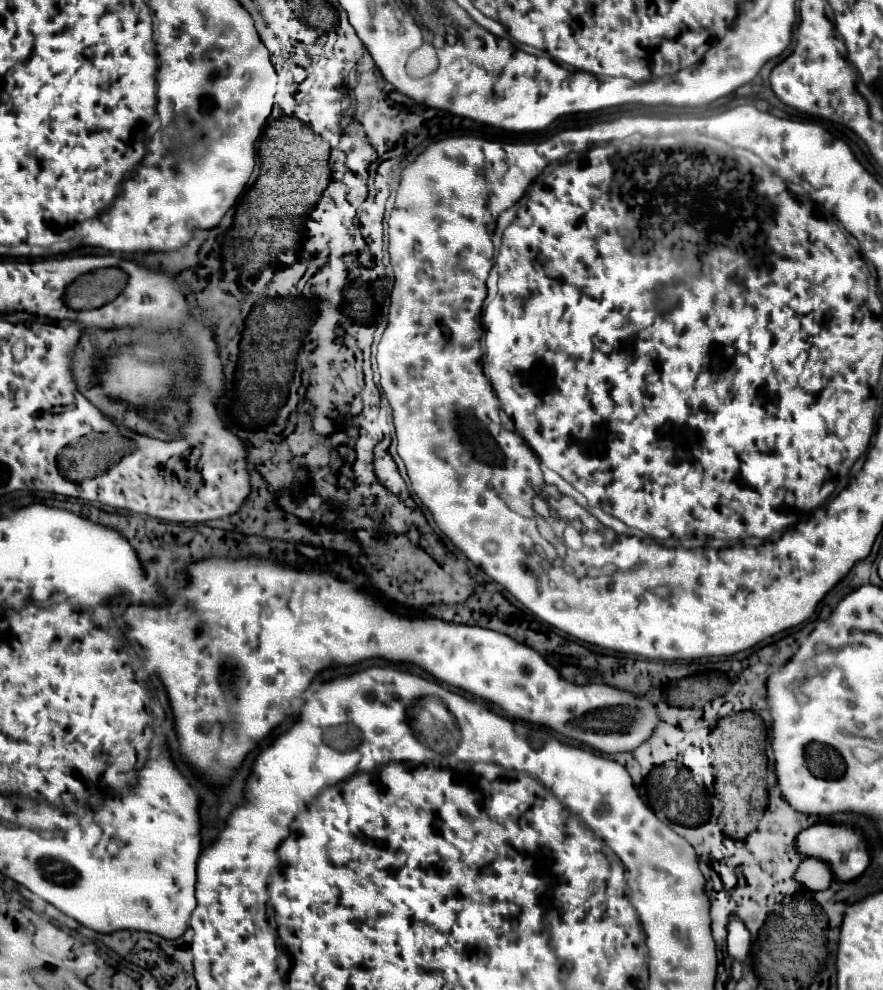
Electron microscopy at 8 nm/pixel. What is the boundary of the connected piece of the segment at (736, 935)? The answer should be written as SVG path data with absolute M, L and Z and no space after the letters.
M730 914L728 916L728 954L734 960L744 962L748 958L748 952L750 952L750 932L736 914Z

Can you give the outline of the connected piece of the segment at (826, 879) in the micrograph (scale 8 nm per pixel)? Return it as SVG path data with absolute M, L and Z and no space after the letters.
M806 858L796 868L794 880L810 892L820 892L820 890L826 890L830 886L832 872L824 862L820 862L816 858Z

